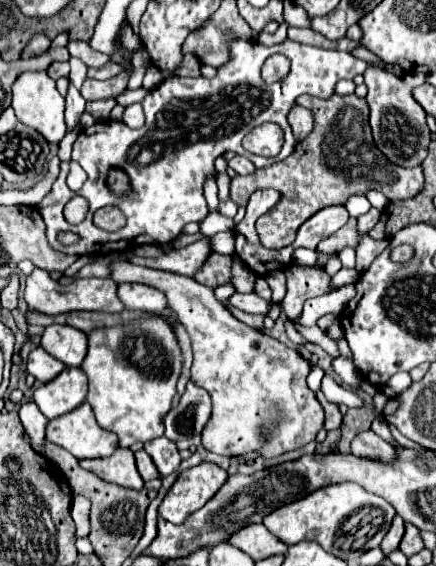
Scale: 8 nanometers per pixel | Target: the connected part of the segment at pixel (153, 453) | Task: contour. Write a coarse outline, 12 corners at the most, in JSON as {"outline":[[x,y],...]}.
{"outline":[[165,436],[143,448],[163,478],[181,464],[175,442]]}

